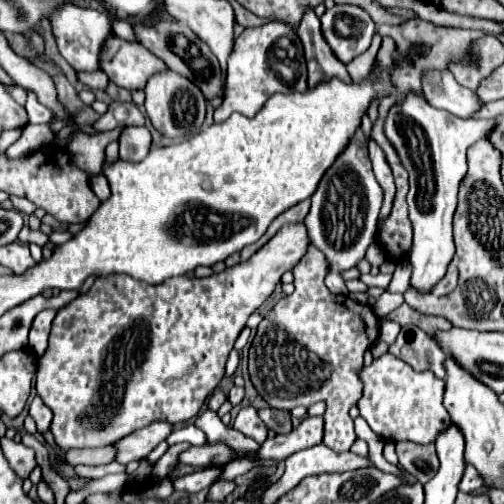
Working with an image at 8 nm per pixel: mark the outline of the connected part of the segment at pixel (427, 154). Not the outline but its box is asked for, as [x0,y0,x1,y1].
[384,93,492,293]

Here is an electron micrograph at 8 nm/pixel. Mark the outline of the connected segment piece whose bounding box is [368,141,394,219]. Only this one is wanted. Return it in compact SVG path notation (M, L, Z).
M370 141L368 145L370 149L370 161L372 161L372 167L374 167L374 175L380 183L383 191L383 203L380 210L380 219L386 219L390 215L393 200L394 200L394 177L392 177L392 171L388 167L388 161L384 157L384 153L378 149L378 145L374 141Z

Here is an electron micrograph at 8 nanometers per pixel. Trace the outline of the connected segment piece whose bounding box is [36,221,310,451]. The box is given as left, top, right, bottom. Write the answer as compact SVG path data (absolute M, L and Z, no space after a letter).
M304 221L288 223L254 257L212 277L174 277L164 285L144 285L132 277L94 281L86 295L58 311L48 349L38 359L36 391L54 413L50 431L56 445L62 451L106 447L152 421L162 419L176 425L194 419L206 397L222 381L226 359L248 317L272 295L280 277L306 255L308 245Z

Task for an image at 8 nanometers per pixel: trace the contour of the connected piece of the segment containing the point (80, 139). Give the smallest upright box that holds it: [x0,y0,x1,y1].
[68,129,120,177]

